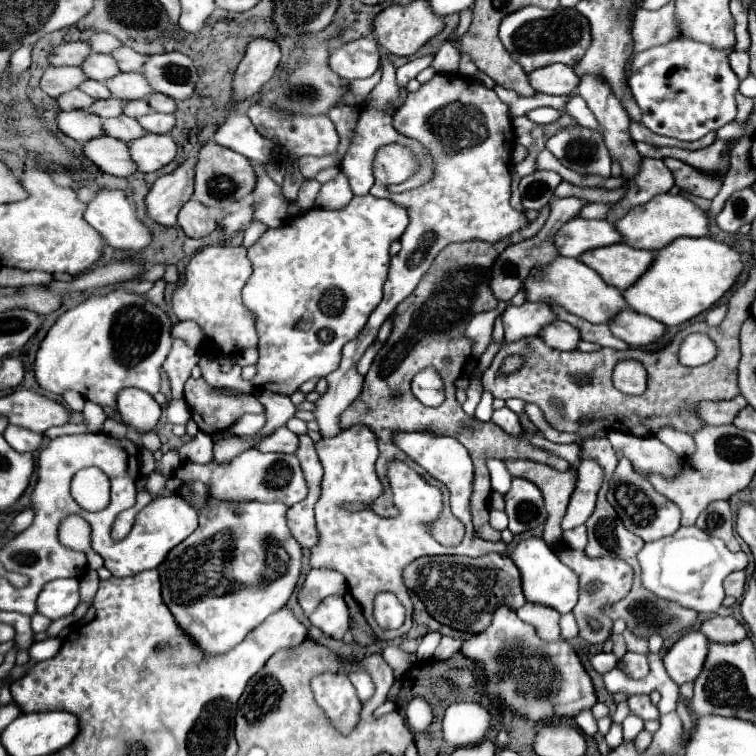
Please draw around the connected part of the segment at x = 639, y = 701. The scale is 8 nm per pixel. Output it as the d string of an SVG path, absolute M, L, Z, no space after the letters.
M630 696L628 698L628 706L632 710L632 714L640 716L642 720L658 720L658 708L652 706L648 696Z

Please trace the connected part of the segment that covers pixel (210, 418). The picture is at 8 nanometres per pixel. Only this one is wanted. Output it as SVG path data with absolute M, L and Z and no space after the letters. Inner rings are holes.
M188 378L184 400L190 406L192 420L206 434L228 430L238 416L252 412L262 414L264 408L254 394L232 394L206 384L204 378Z

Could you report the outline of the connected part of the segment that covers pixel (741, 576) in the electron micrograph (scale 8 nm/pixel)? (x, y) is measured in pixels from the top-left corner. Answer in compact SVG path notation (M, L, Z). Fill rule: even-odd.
M740 570L740 572L732 572L732 574L724 580L726 594L738 600L738 598L744 594L744 582L746 582L746 572L744 572L744 570Z

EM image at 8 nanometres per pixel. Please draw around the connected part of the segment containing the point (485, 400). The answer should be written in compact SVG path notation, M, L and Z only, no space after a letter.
M482 394L482 400L480 400L478 408L476 408L476 418L482 420L482 422L488 422L492 418L492 412L494 412L494 408L492 408L492 396Z

